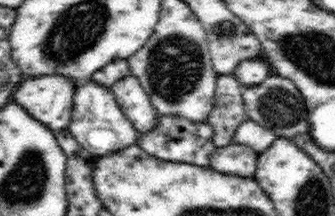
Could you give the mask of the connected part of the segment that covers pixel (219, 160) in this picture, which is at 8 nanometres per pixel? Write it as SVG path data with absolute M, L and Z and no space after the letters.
M232 143L216 147L210 156L209 166L218 172L243 177L254 177L257 168L258 151L250 145Z

